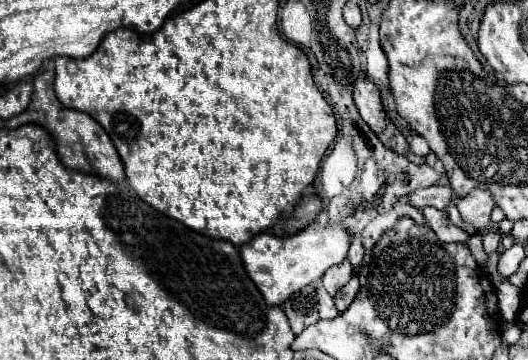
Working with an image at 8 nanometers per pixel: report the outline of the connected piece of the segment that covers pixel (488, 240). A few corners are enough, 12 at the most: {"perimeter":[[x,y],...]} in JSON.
{"perimeter":[[491,229],[483,235],[487,255],[495,253],[501,243],[501,233]]}

